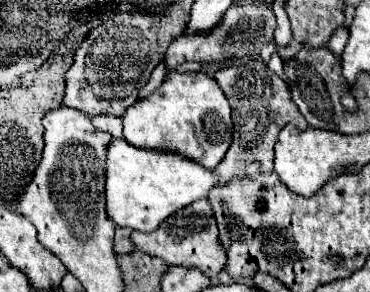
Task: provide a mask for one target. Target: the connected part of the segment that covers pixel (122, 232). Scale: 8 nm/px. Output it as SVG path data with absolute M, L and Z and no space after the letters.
M117 226L117 230L115 230L115 252L117 254L127 254L127 252L133 252L135 250L135 246L129 240L129 236L131 236L131 230L129 228Z

